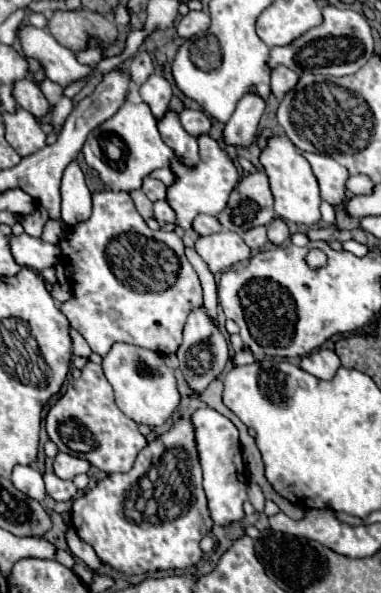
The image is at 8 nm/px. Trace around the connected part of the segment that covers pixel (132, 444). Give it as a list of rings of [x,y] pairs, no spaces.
[[[87,363],[79,379],[69,379],[65,393],[47,413],[47,433],[61,453],[79,455],[105,473],[129,471],[137,453],[147,447],[147,439],[139,433],[139,425],[125,417],[115,405],[113,389],[103,375],[101,365]]]

